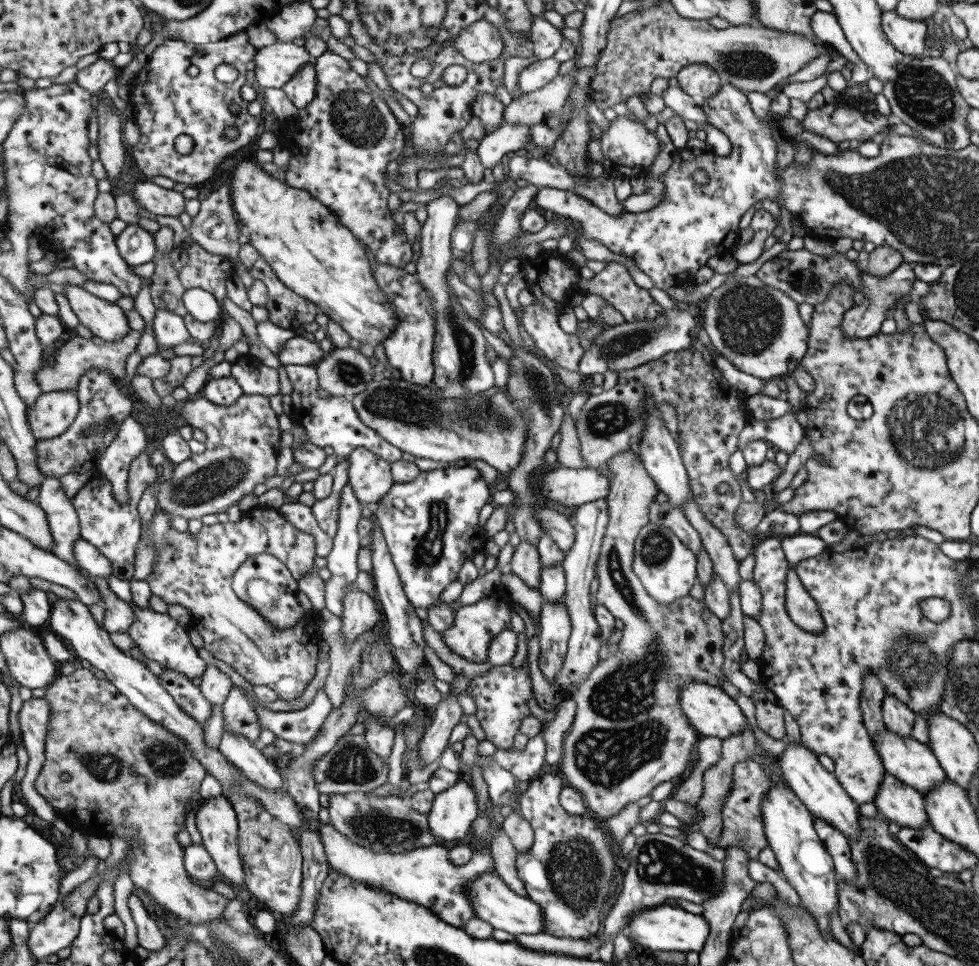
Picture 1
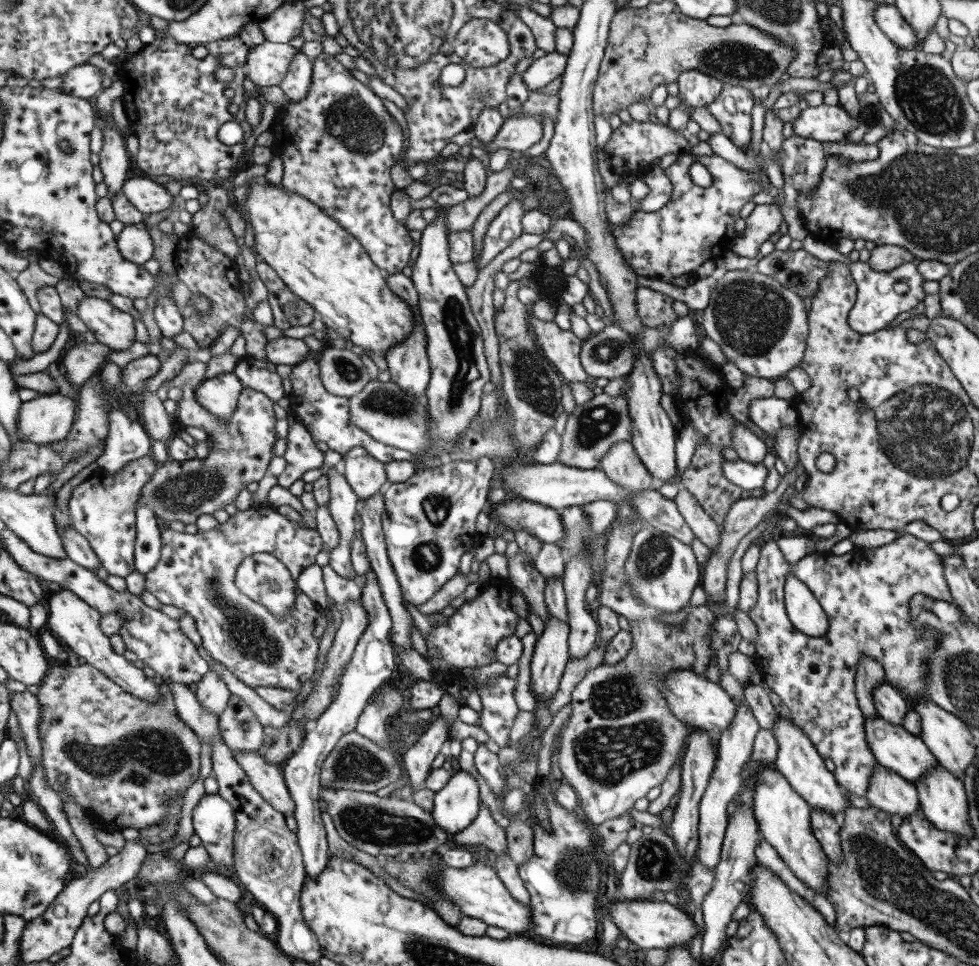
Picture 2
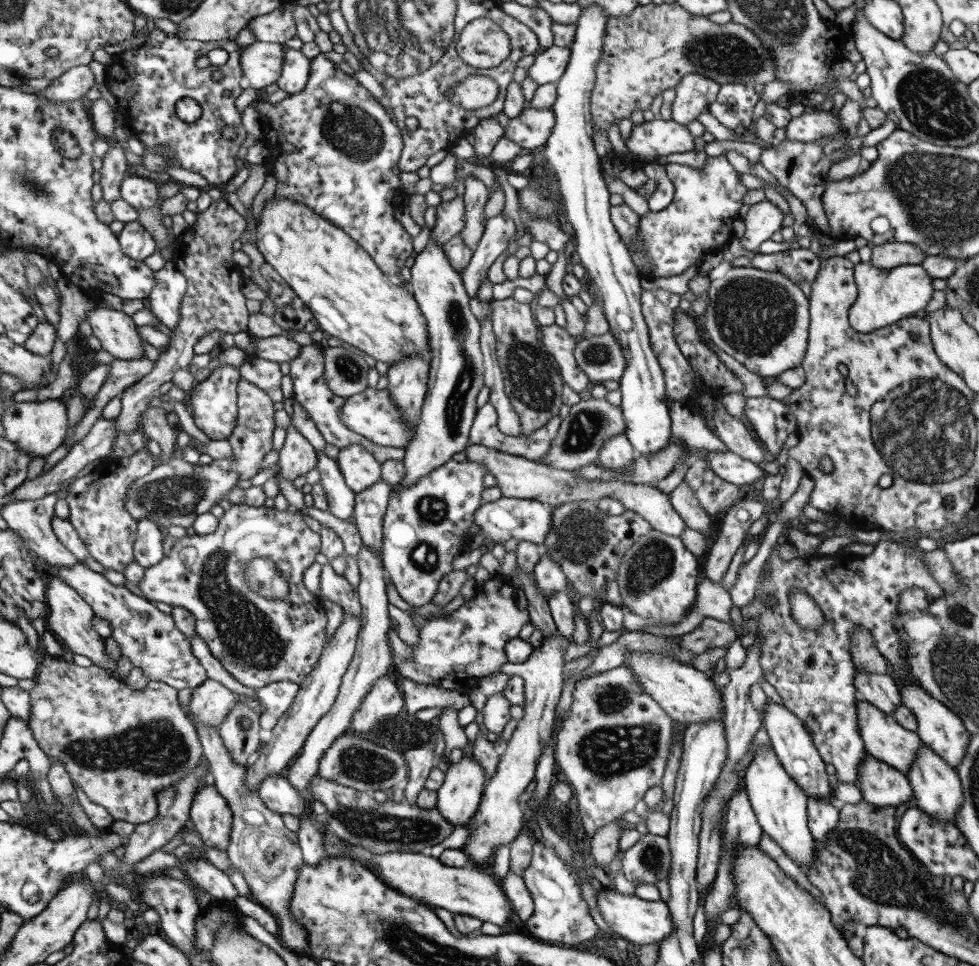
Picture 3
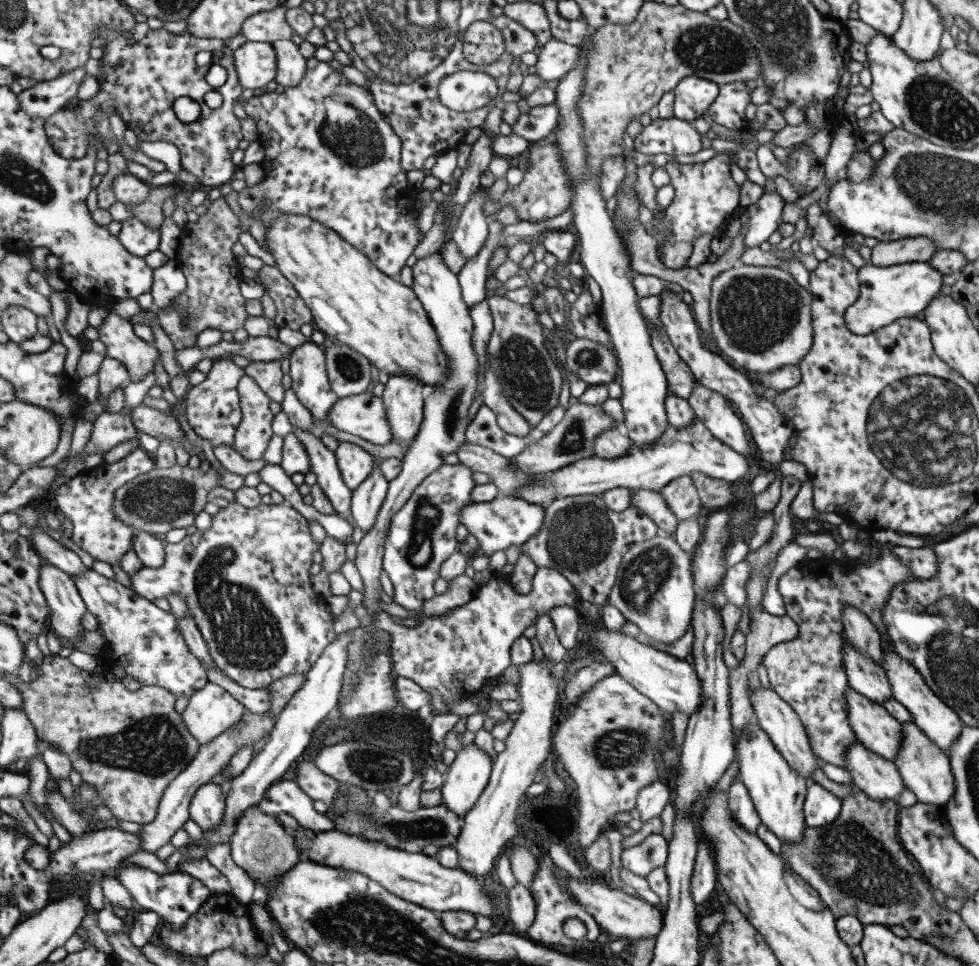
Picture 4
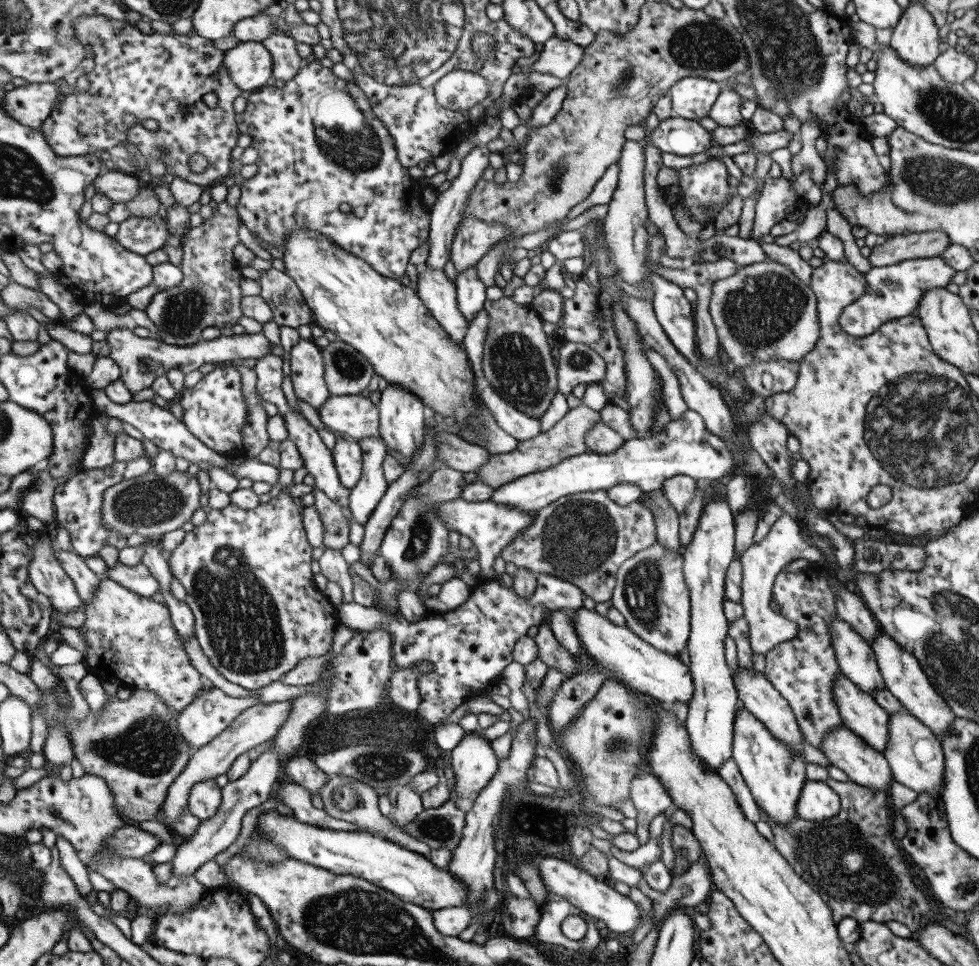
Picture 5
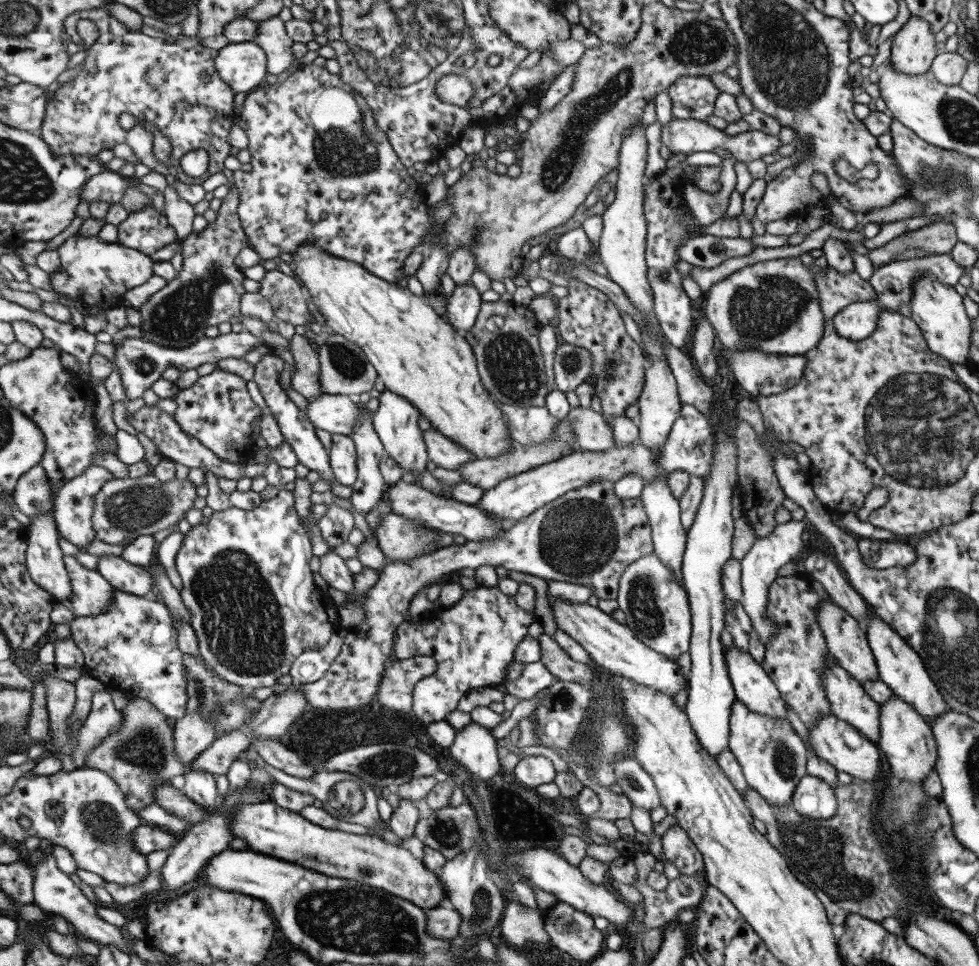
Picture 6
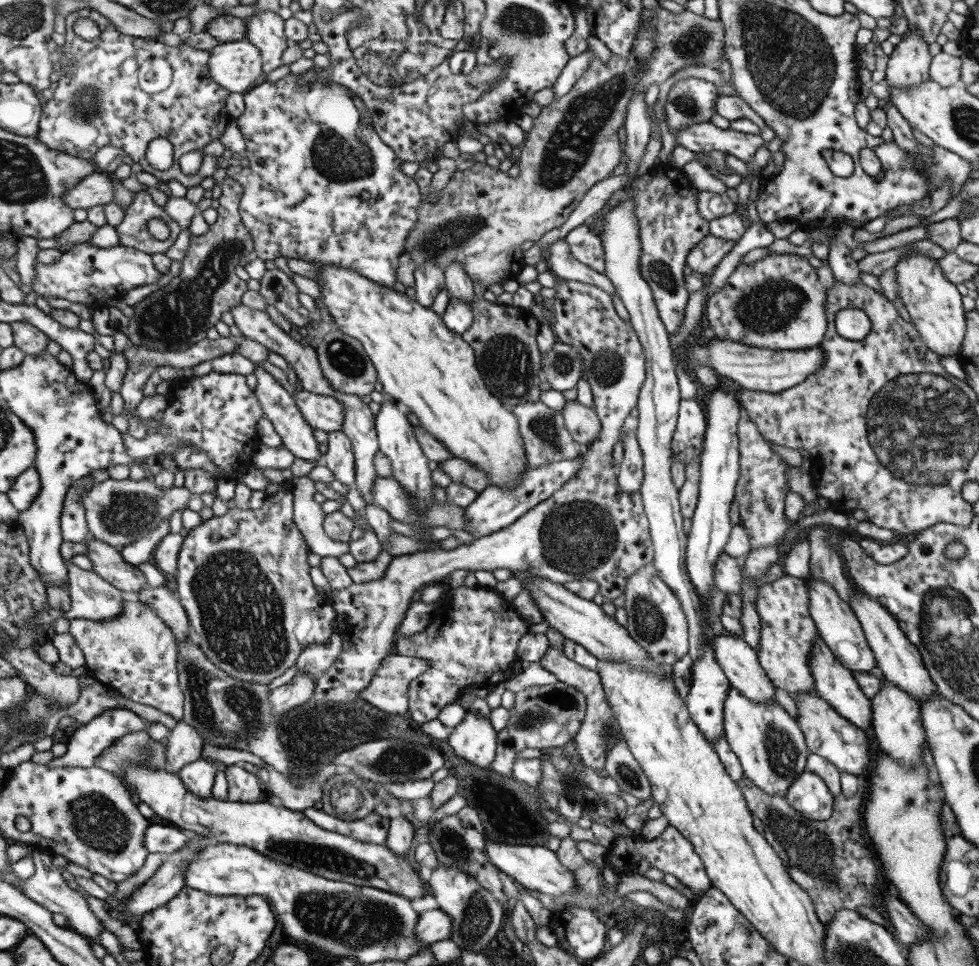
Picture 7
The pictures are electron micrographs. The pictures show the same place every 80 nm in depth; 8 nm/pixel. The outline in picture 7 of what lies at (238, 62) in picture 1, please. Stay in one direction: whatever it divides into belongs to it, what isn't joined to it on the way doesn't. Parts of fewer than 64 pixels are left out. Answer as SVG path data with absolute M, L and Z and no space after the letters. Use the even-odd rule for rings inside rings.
M83 9L73 12L66 18L66 43L63 46L62 65L67 65L69 60L75 59L75 63L57 81L55 100L46 102L41 116L40 130L37 137L53 150L58 150L85 160L93 160L94 156L106 146L122 148L134 162L149 174L153 174L162 182L176 180L187 189L199 186L203 178L213 176L215 170L219 168L219 160L213 155L203 155L203 166L198 173L185 174L180 165L181 157L188 152L203 150L209 142L221 140L226 129L235 119L227 111L227 98L232 93L220 86L211 77L211 59L213 52L193 48L186 43L177 47L167 46L161 40L138 38L128 36L119 32L115 24L109 18L103 17L99 12L92 9ZM79 18L93 18L99 28L101 36L93 42L83 40L73 32L73 26L77 24ZM153 60L165 60L171 64L173 76L170 85L163 91L149 94L141 88L141 78L139 70L143 62L153 62ZM156 138L168 138L174 146L174 163L169 170L157 170L149 164L147 160L148 146Z

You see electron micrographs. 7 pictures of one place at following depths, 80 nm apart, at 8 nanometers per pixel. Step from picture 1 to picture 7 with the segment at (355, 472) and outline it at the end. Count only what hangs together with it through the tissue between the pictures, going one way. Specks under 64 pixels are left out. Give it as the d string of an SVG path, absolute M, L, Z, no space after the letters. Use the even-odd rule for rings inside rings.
M340 430L327 433L322 462L337 482L348 487L355 485L355 452L349 439Z

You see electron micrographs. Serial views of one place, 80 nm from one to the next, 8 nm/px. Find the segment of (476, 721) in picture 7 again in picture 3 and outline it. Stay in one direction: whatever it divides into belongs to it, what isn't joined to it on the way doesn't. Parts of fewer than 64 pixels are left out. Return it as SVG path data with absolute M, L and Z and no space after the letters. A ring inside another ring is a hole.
M463 754L457 763L448 763L441 786L436 790L436 809L439 814L455 827L463 826L474 815L481 800L486 776L483 767L474 756Z

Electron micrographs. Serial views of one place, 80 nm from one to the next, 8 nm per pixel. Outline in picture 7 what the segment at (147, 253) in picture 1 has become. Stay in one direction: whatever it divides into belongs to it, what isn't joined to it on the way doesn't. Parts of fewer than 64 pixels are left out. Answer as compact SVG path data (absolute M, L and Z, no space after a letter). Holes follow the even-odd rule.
M149 189L135 193L135 200L126 206L125 214L123 222L117 227L122 244L151 255L167 252L182 231L179 222L171 218L165 208L154 201ZM152 218L160 218L171 227L171 234L167 240L157 240L149 232L148 222Z

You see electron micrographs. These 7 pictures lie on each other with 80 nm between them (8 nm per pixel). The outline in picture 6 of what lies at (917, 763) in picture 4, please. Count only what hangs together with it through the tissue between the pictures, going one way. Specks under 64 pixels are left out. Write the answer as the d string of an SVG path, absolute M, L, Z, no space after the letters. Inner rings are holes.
M891 695L878 704L879 747L893 778L910 783L921 783L936 763L936 746L931 728L922 716L898 696Z

